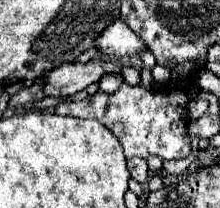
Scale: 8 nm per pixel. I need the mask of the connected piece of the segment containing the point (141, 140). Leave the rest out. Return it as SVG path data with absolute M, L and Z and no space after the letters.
M123 85L111 95L97 91L95 95L85 97L83 101L59 103L55 113L65 117L97 119L119 139L127 159L131 157L147 159L149 155L157 155L165 161L165 159L183 159L191 153L189 133L187 133L187 123L189 123L187 105L189 105L189 95L181 87L173 87L169 91L167 89L145 91L143 87Z

